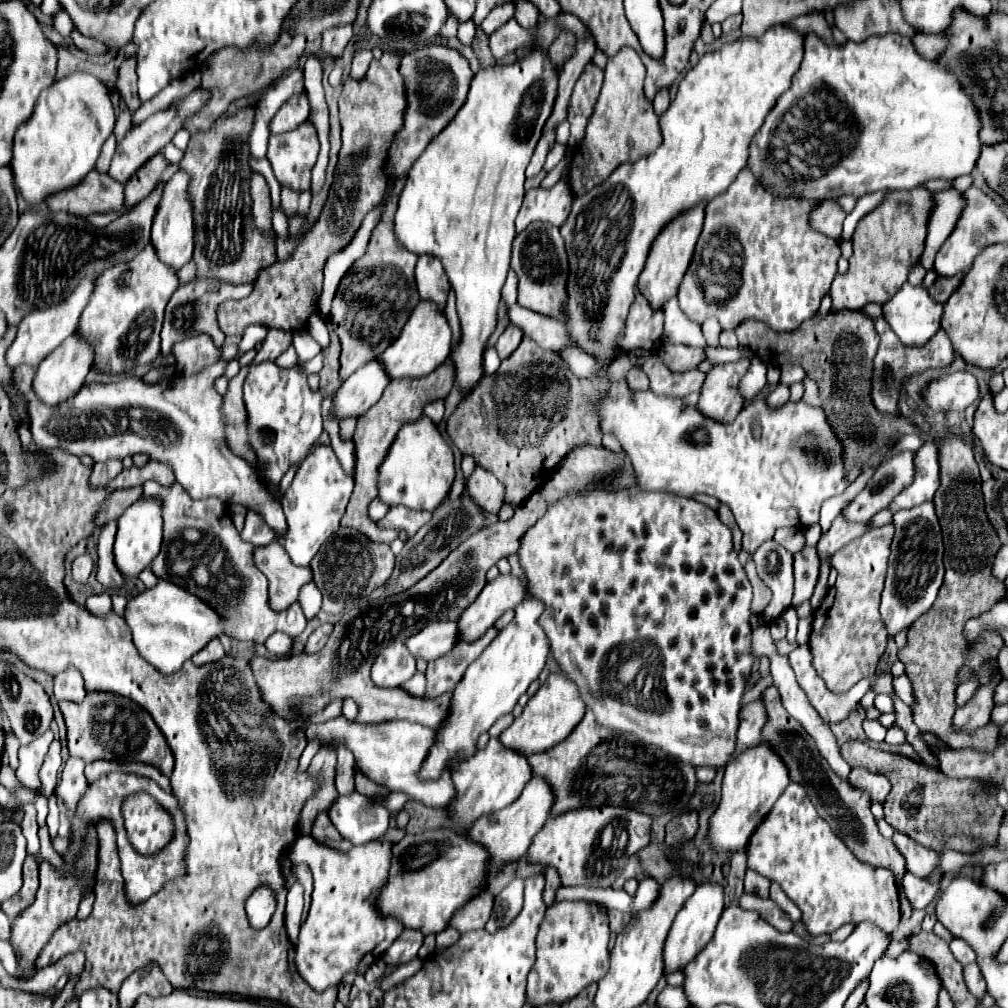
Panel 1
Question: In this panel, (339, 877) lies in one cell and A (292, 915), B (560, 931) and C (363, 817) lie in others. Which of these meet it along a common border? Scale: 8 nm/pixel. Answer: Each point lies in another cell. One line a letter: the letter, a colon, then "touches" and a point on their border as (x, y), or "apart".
A: touches (299, 932)
B: apart
C: touches (366, 841)

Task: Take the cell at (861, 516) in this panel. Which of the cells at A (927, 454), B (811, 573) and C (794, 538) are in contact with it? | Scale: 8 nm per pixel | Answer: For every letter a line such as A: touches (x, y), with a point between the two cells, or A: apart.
A: touches (907, 484)
B: apart
C: apart

